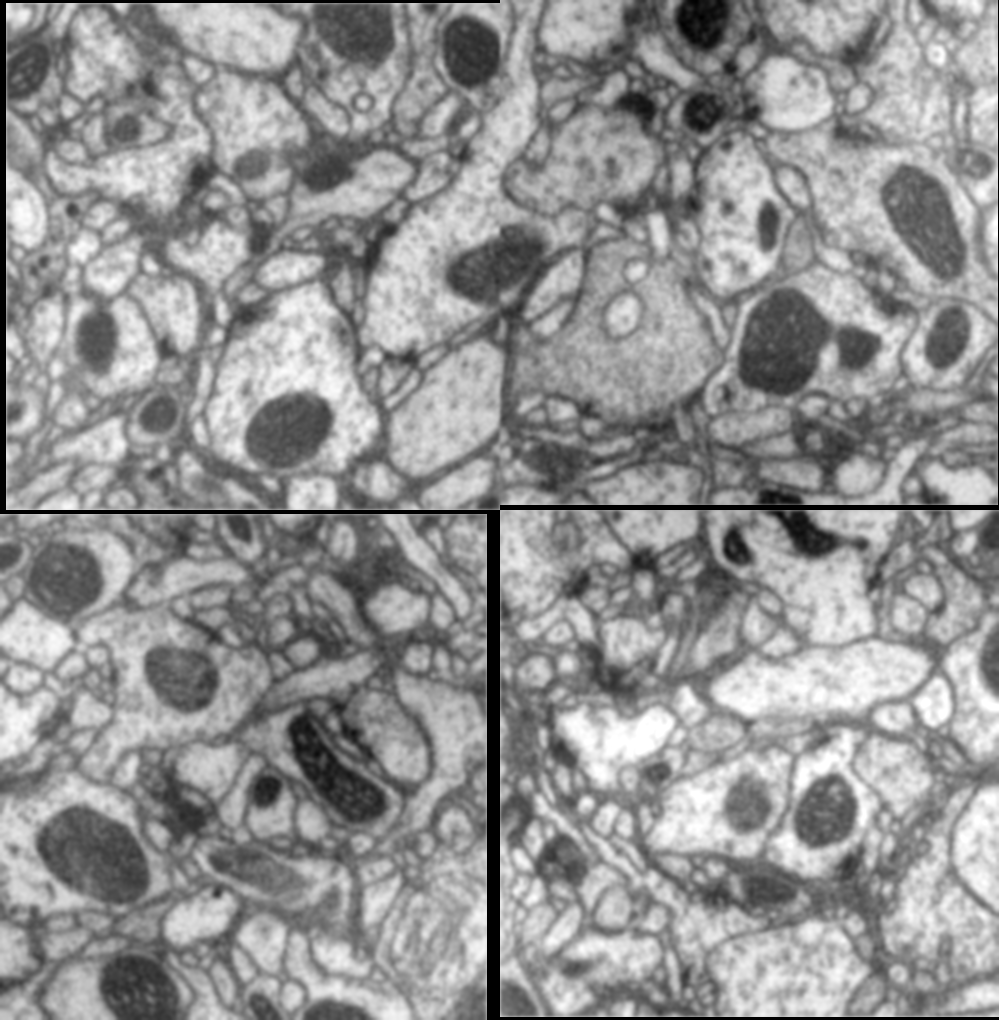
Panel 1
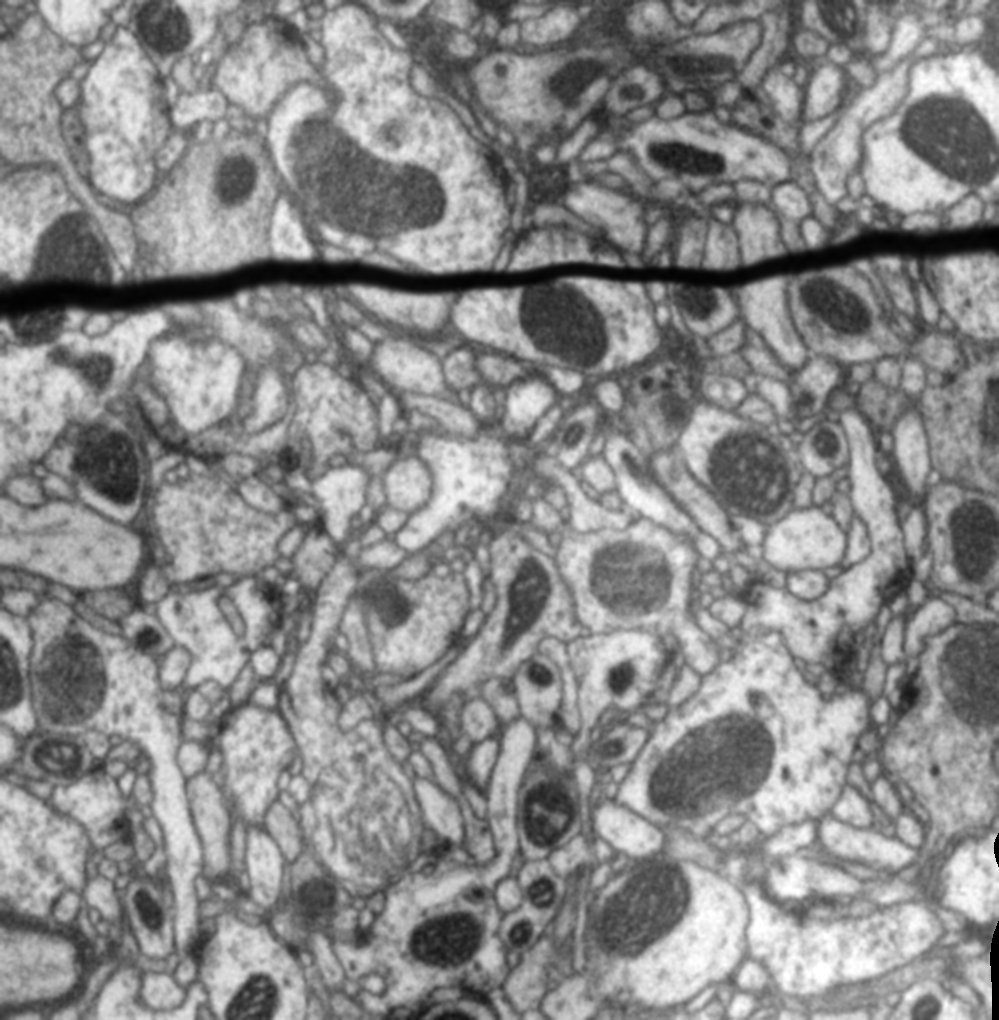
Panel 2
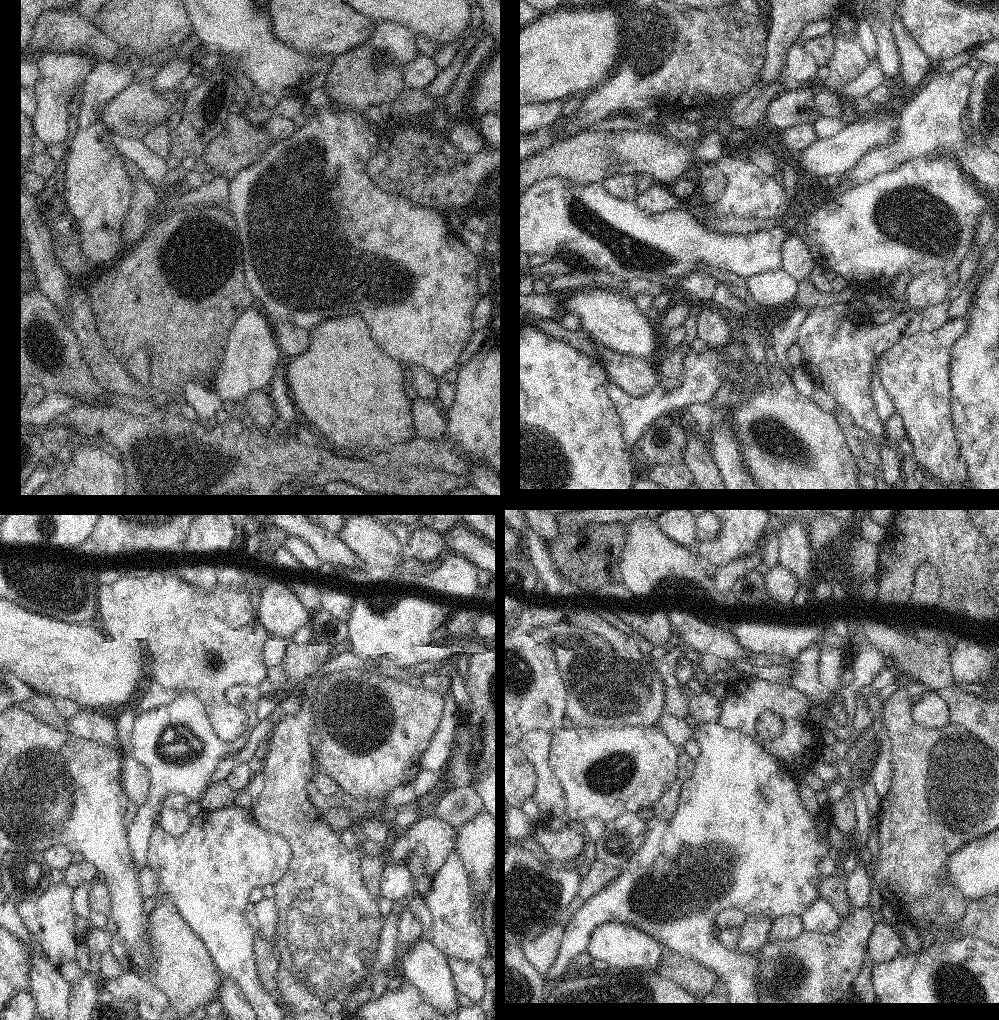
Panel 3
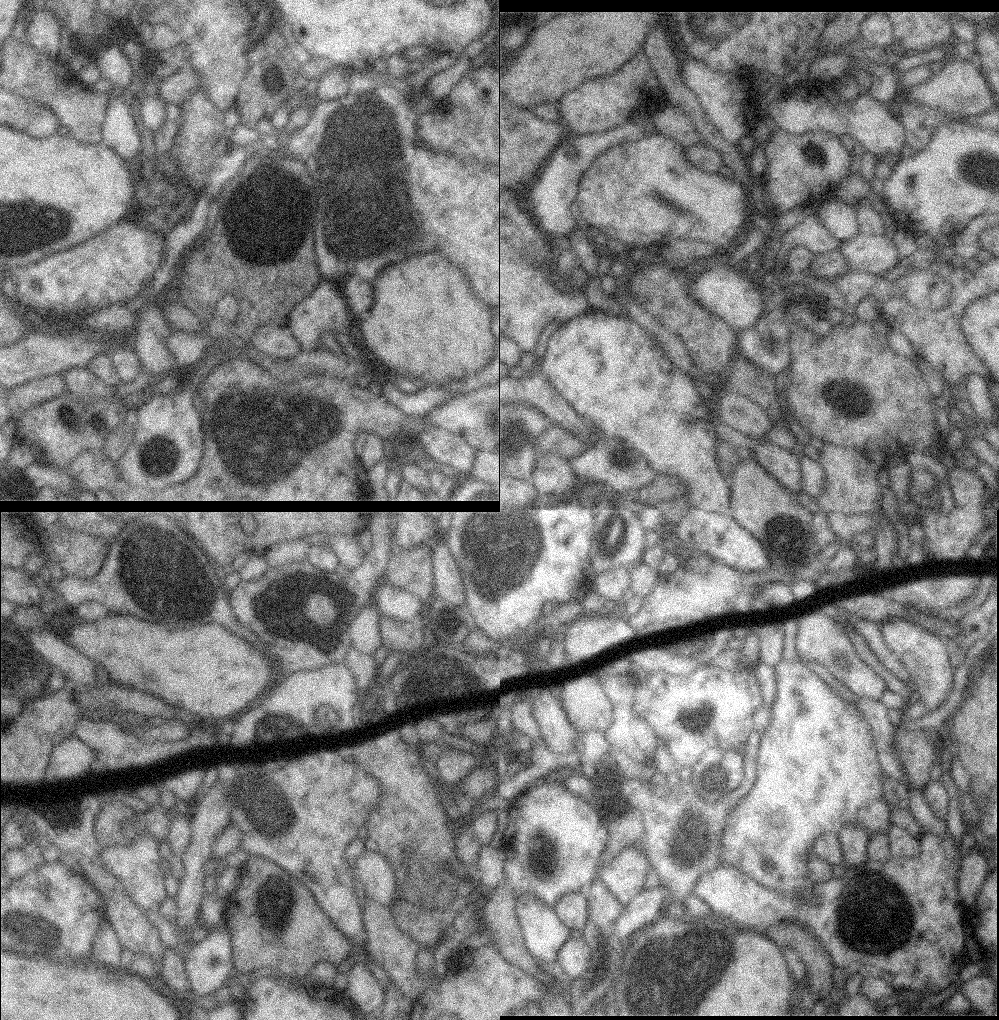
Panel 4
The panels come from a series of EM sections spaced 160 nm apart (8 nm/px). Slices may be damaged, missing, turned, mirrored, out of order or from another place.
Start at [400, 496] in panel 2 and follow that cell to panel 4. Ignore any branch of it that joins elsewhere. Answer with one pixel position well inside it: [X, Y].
[449, 583]

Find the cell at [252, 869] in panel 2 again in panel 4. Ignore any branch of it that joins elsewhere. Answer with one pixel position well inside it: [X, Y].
[366, 992]

